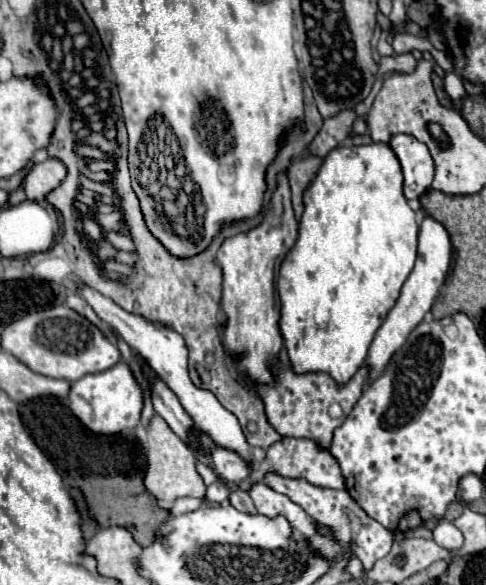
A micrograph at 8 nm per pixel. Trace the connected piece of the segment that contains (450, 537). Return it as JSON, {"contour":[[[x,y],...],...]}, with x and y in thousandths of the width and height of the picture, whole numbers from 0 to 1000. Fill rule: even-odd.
{"contour":[[[907,889],[895,903],[891,903],[891,923],[924,940],[944,940],[953,930],[953,913],[936,903],[932,892]]]}

